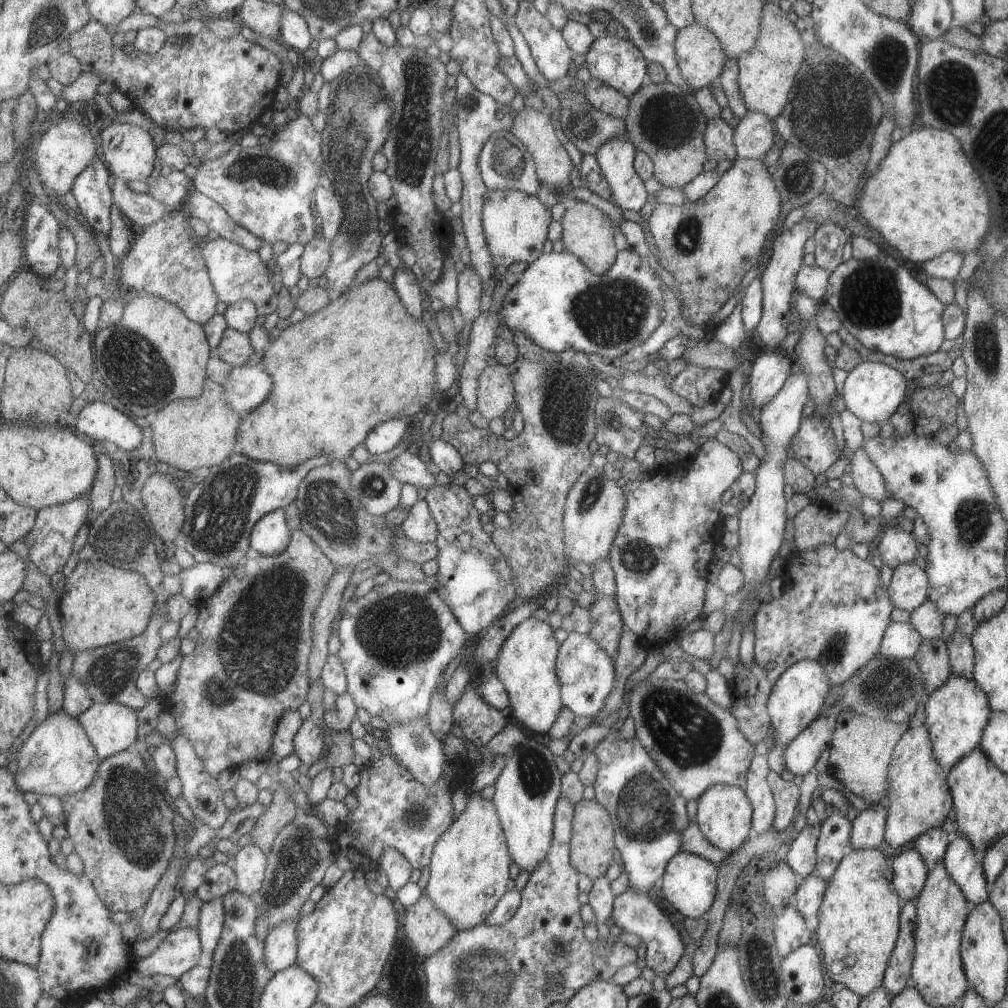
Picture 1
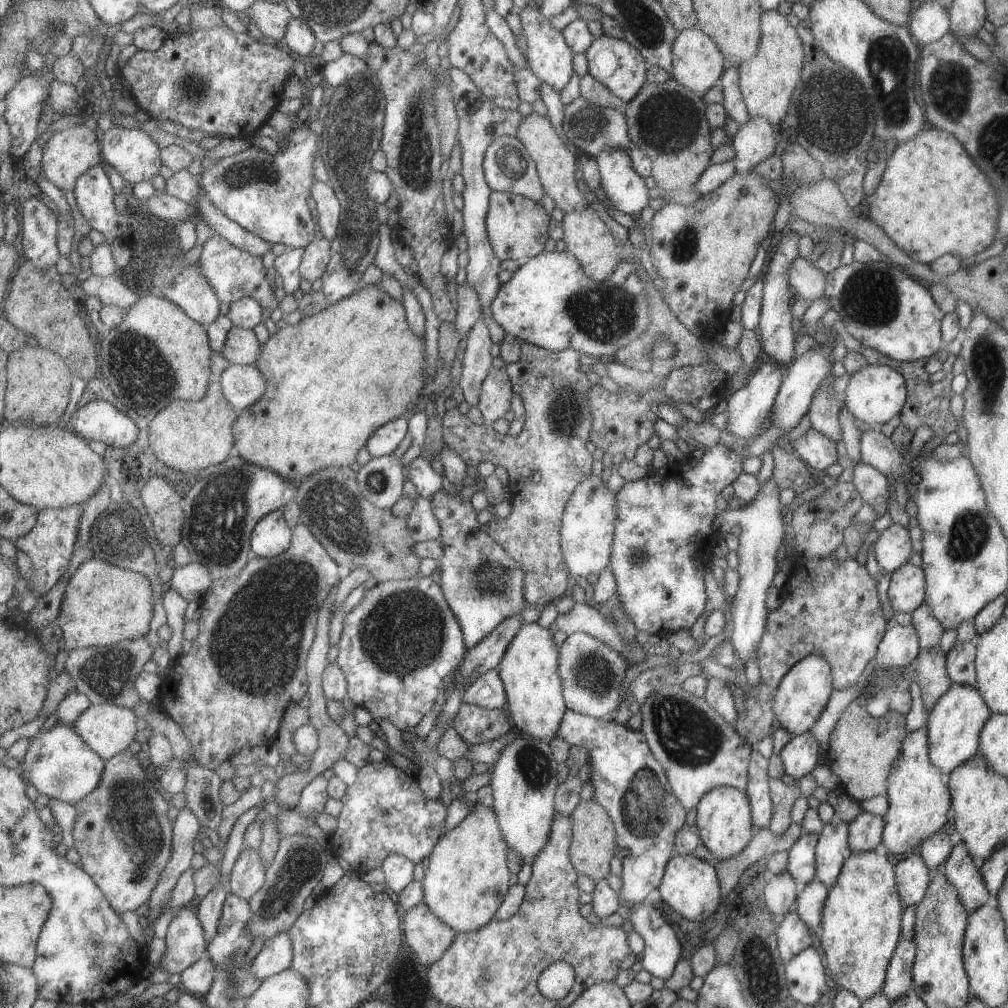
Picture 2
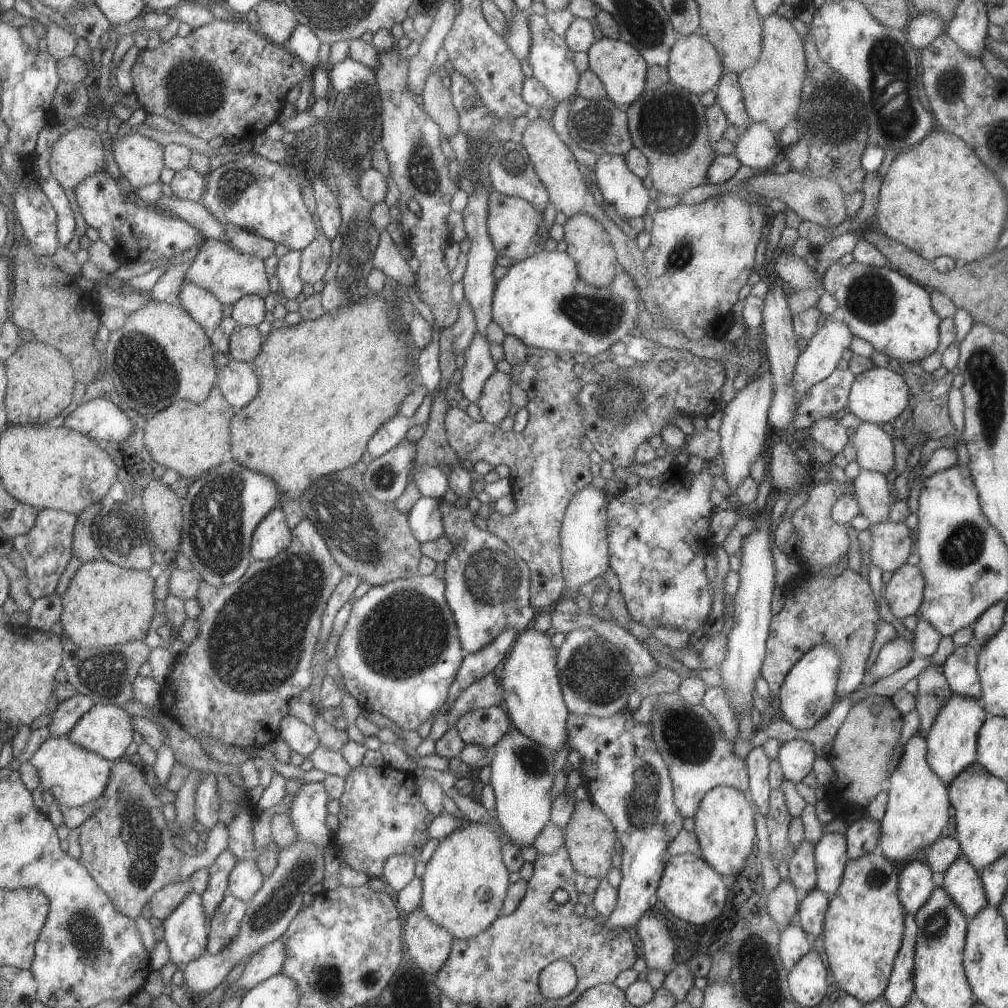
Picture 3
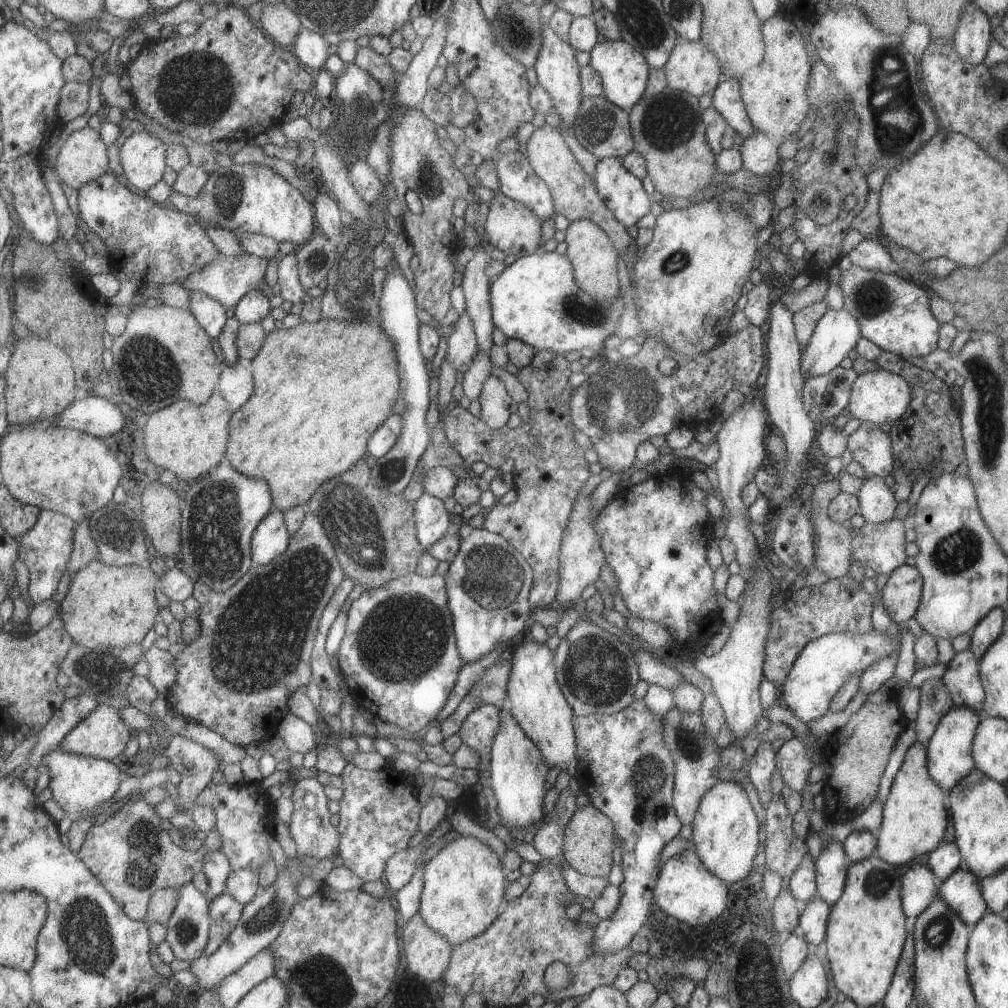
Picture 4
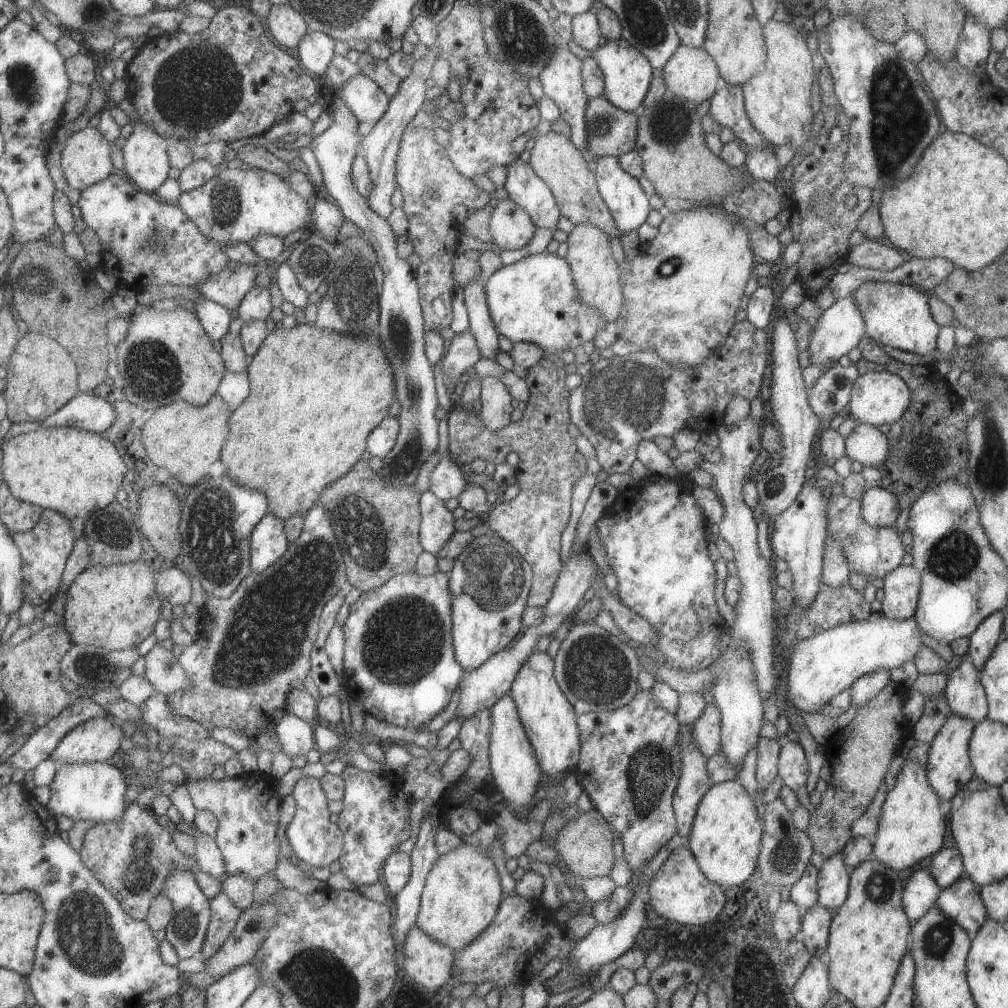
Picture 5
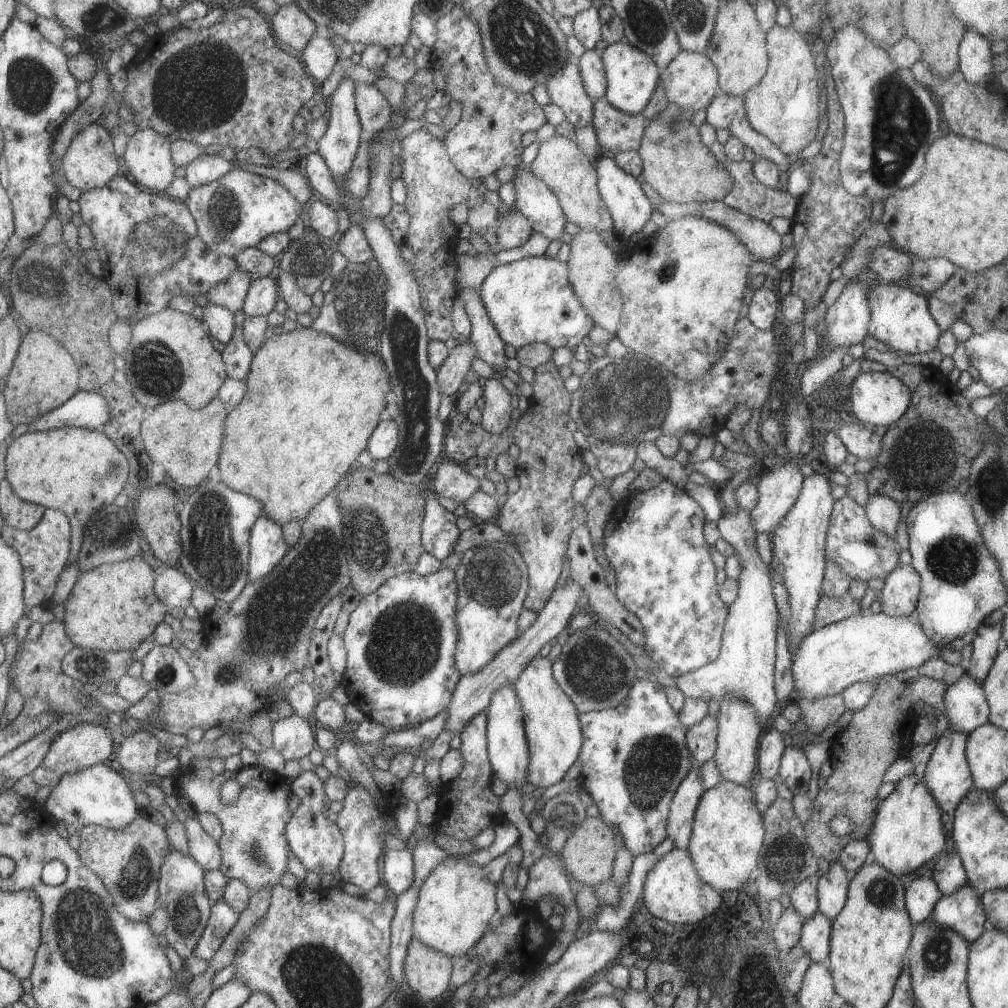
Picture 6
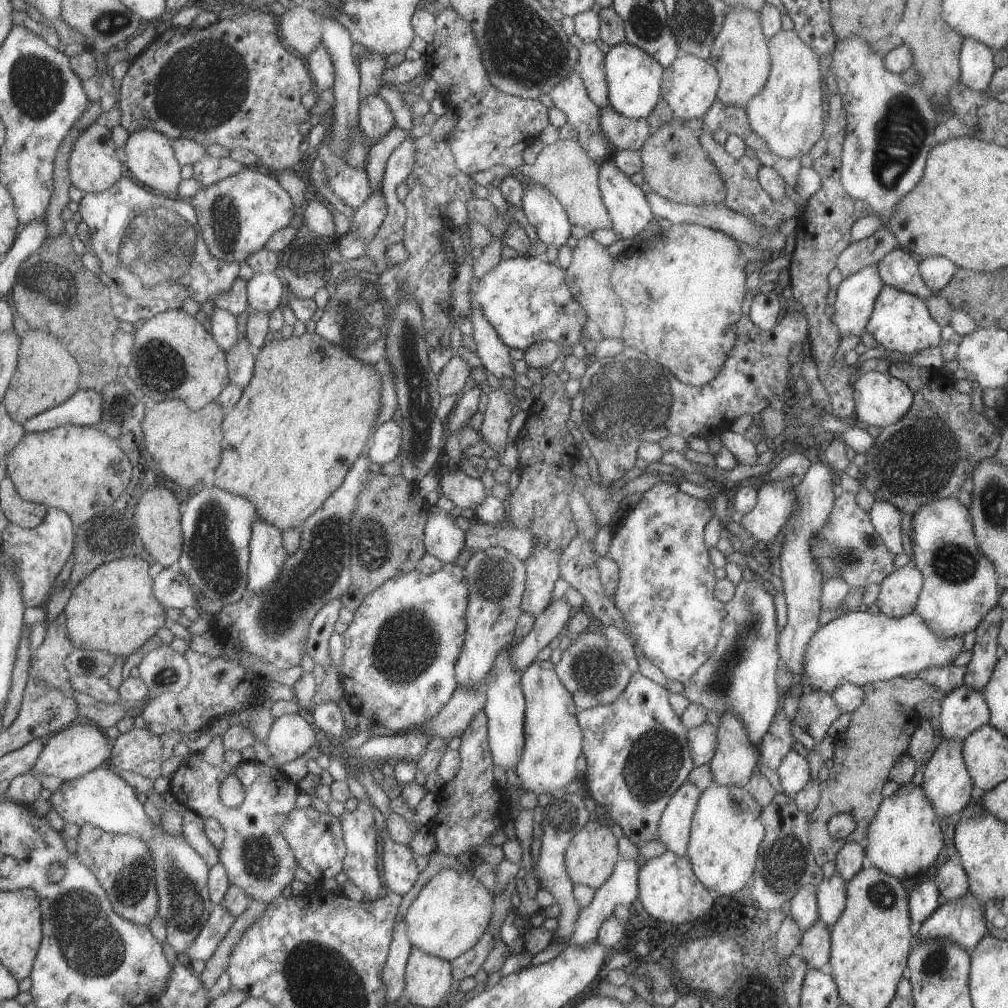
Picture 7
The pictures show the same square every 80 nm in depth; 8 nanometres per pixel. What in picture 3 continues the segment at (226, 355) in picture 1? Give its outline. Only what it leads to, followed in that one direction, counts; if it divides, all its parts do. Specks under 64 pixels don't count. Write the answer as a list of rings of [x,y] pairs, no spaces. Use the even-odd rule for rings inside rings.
[[[239,325],[231,335],[229,358],[253,363],[261,354],[265,340],[257,327]]]

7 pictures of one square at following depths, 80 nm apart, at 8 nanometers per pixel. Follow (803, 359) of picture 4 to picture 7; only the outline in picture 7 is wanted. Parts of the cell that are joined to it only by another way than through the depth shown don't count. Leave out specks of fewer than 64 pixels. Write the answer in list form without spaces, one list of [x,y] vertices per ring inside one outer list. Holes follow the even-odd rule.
[[[876,264],[841,279],[835,292],[833,314],[828,315],[840,338],[843,335],[859,337],[866,330],[876,294],[883,285]]]

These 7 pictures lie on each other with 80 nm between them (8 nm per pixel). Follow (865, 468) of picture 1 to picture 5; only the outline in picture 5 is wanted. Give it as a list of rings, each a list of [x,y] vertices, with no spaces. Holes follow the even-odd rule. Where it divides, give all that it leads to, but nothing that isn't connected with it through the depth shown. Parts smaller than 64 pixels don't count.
[[[877,484],[869,485],[861,495],[861,518],[874,527],[893,527],[900,512],[896,496]]]

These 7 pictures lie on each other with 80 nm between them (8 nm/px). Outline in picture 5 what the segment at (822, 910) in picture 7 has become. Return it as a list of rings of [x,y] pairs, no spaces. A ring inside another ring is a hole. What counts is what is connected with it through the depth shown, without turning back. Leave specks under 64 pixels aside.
[[[842,852],[824,858],[821,867],[817,870],[817,903],[833,913],[847,896],[850,870],[844,864]]]

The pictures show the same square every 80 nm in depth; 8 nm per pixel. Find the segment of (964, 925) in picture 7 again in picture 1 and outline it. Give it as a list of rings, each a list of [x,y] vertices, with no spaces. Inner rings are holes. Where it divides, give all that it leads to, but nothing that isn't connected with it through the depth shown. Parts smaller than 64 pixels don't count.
[[[957,836],[949,842],[942,864],[952,882],[970,906],[977,906],[987,901],[987,882],[983,874],[980,856],[971,848],[965,836]]]

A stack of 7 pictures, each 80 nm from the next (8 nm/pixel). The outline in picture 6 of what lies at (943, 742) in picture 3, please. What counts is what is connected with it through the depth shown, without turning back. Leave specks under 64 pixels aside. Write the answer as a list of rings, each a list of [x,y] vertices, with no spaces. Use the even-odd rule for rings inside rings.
[[[947,727],[937,738],[935,746],[928,758],[922,782],[936,800],[942,812],[953,812],[958,800],[972,786],[972,774],[965,756],[966,734],[963,731],[953,730]]]

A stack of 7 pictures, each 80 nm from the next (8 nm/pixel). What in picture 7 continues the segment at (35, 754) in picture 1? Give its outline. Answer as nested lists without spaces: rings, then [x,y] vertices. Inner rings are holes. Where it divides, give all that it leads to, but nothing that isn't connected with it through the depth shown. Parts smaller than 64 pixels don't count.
[[[113,767],[98,768],[73,781],[64,783],[50,795],[51,808],[57,811],[66,822],[81,827],[86,823],[94,824],[110,833],[122,836],[141,835],[151,847],[156,860],[156,877],[158,893],[160,896],[160,915],[168,924],[168,942],[177,954],[185,958],[190,946],[199,938],[203,928],[210,920],[211,913],[216,903],[210,897],[210,870],[207,861],[187,842],[184,836],[171,836],[161,825],[158,825],[149,814],[145,812],[145,806],[138,797],[135,788],[128,784],[121,776],[117,776]]]

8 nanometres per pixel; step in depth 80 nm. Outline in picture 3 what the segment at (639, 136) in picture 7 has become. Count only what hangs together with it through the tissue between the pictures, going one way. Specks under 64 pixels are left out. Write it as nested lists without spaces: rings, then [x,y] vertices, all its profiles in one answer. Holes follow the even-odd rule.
[[[577,97],[571,101],[566,121],[569,136],[579,148],[584,148],[599,156],[600,154],[623,155],[631,148],[632,140],[627,126],[627,117],[620,107],[609,98],[589,100]]]

